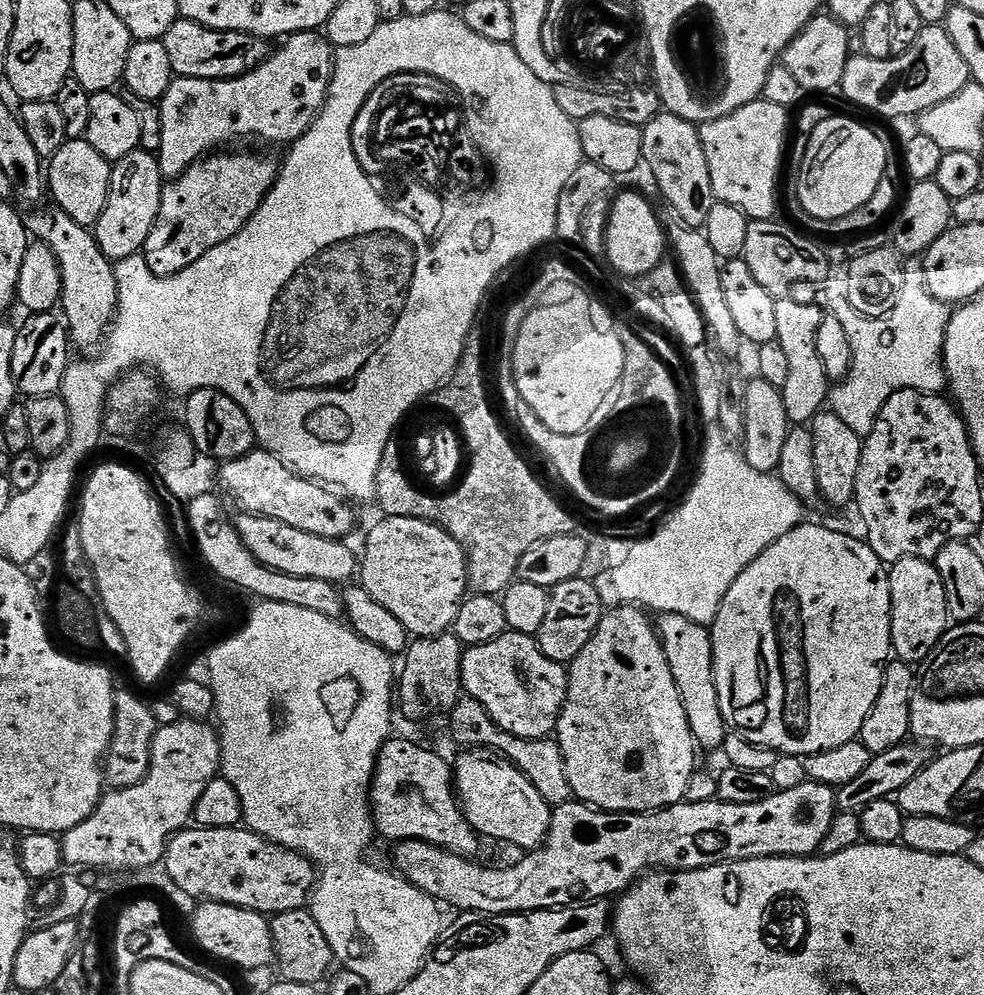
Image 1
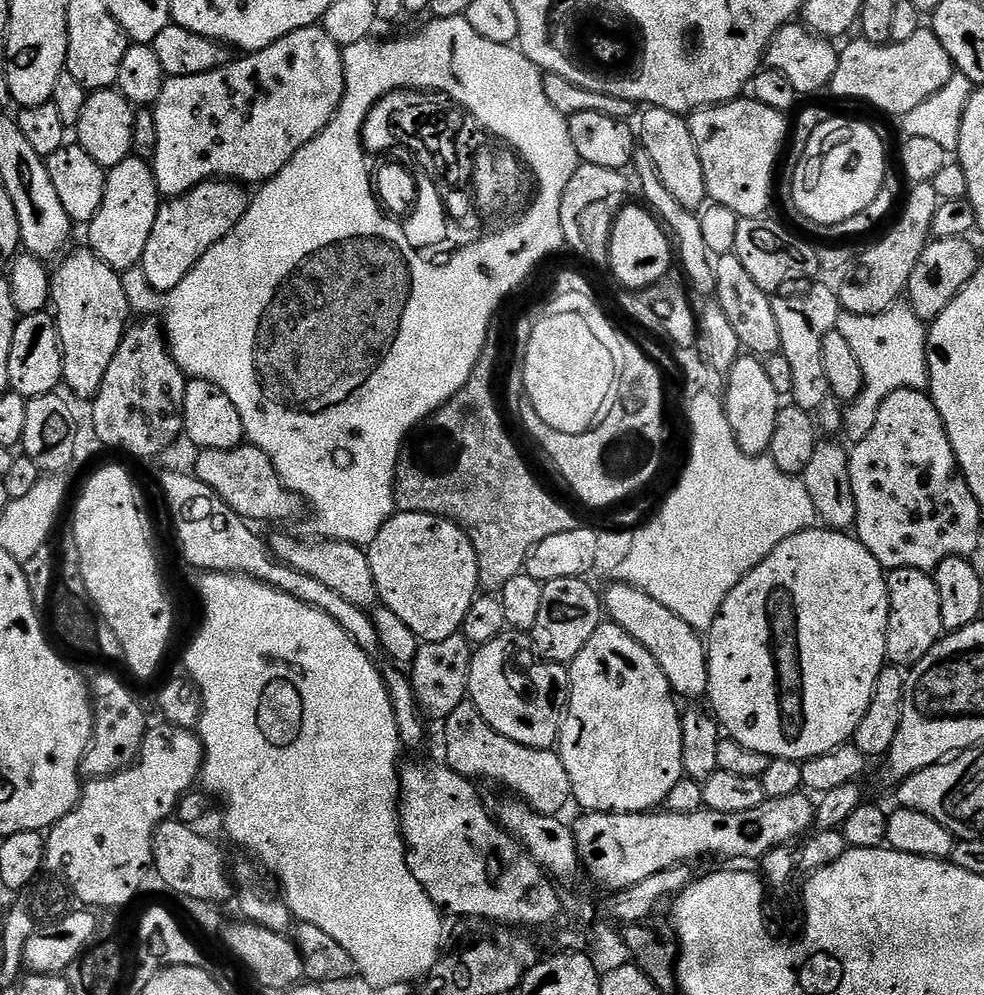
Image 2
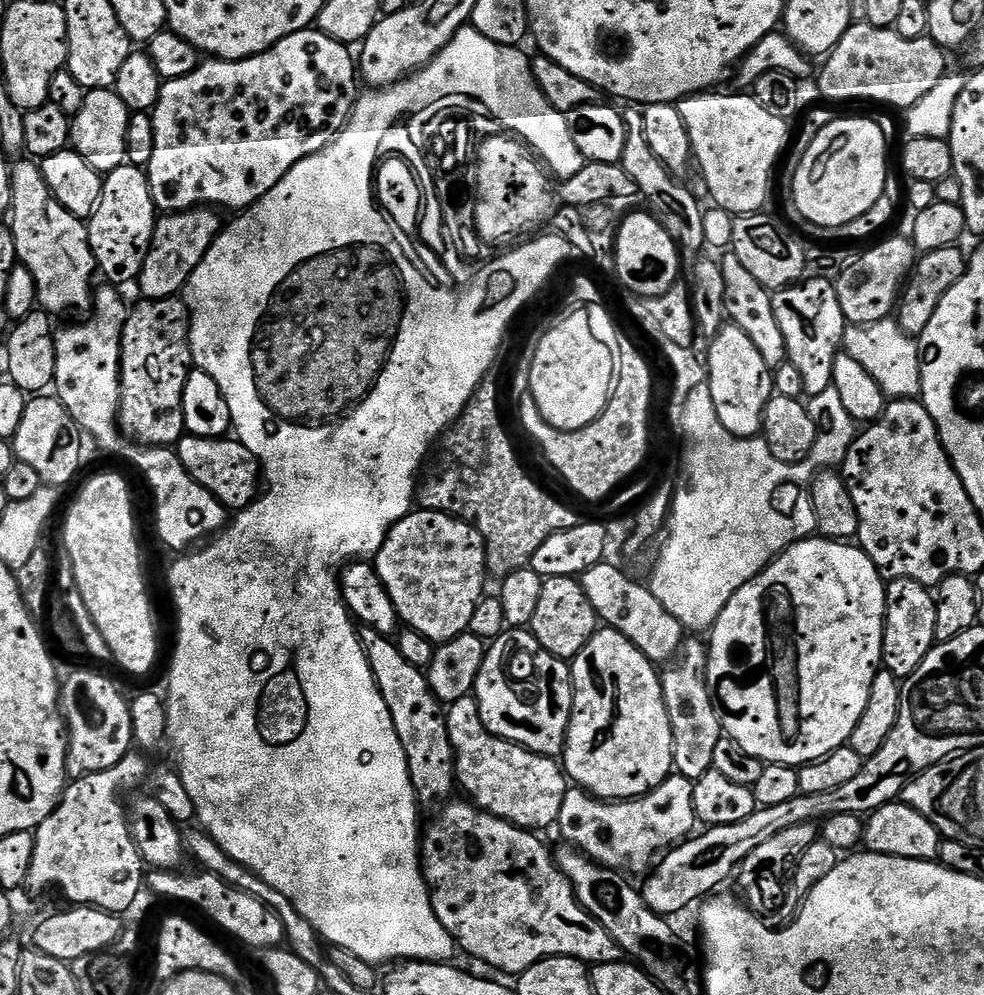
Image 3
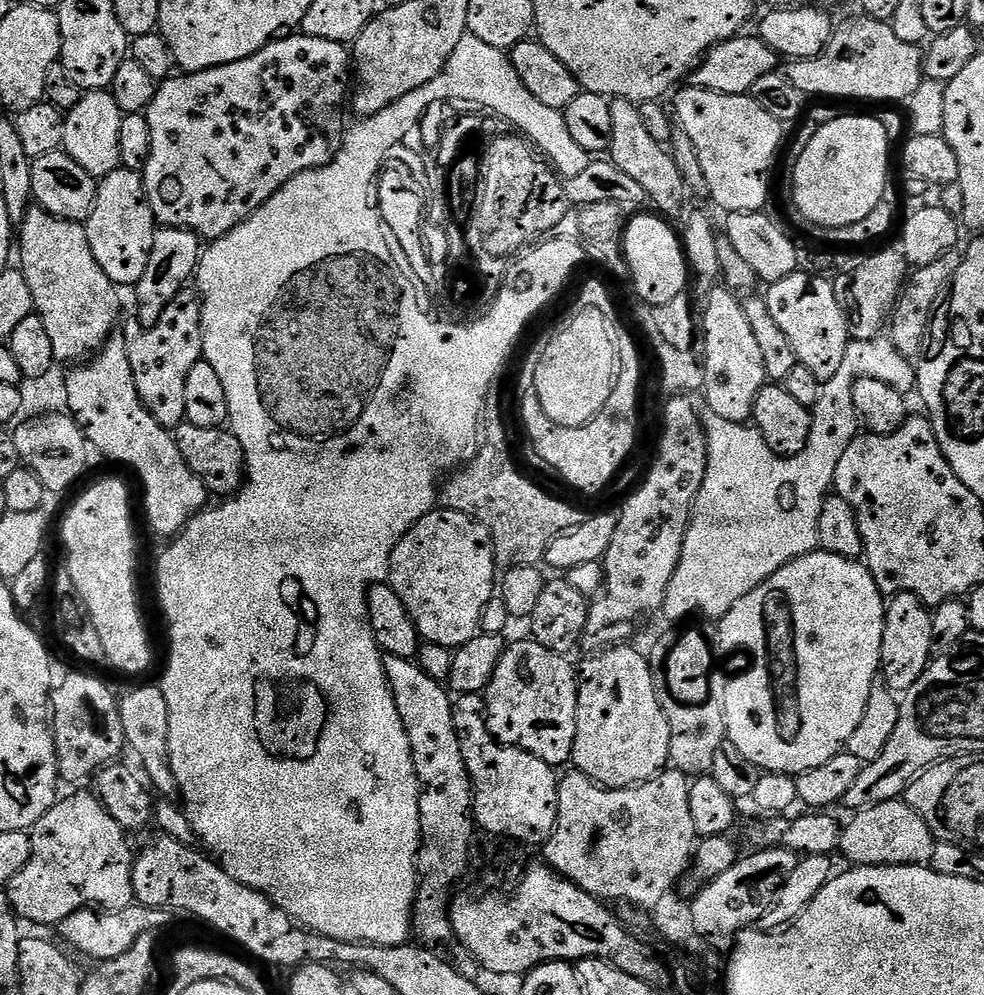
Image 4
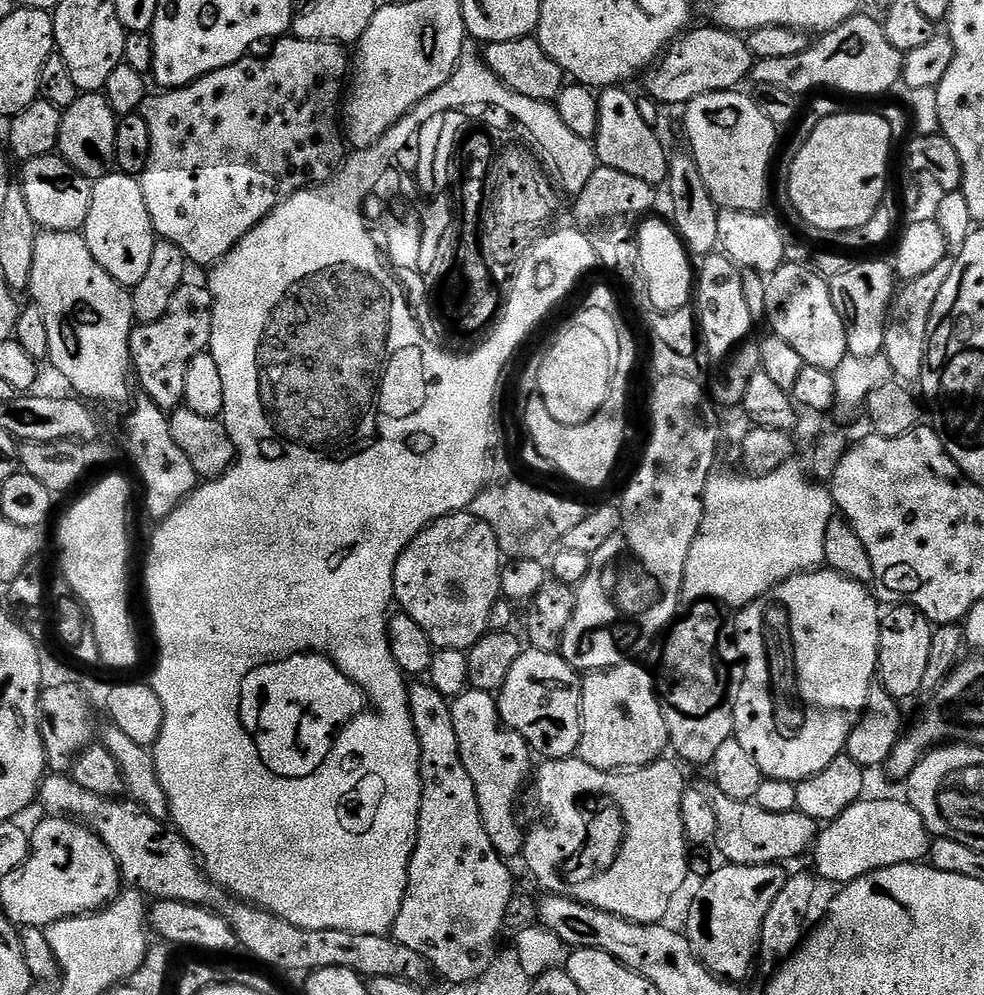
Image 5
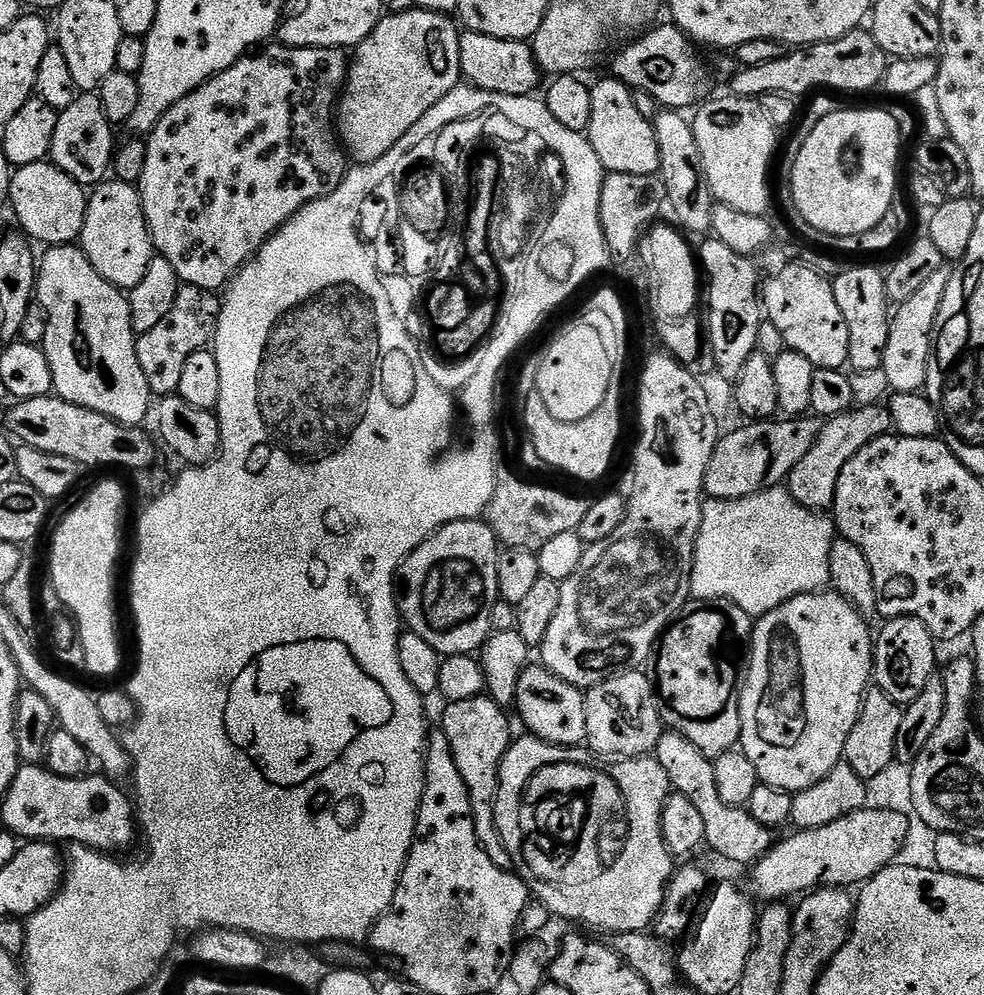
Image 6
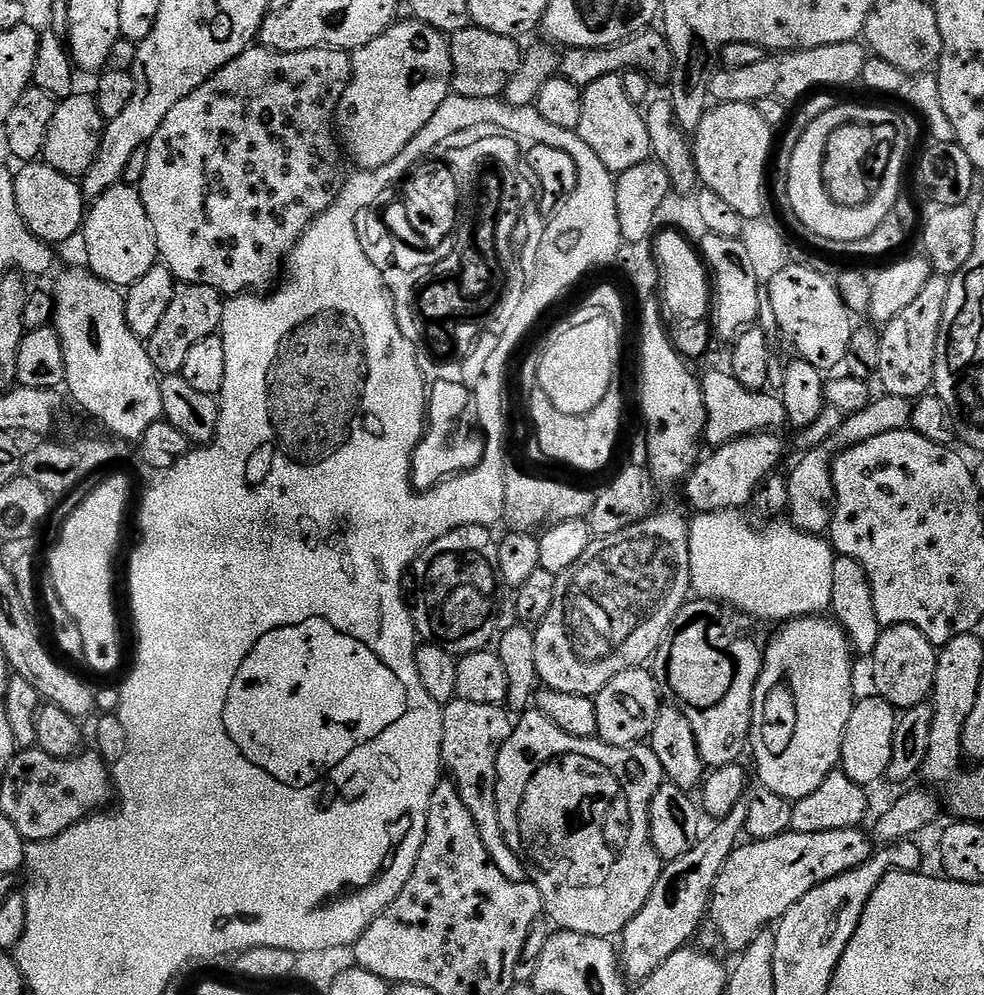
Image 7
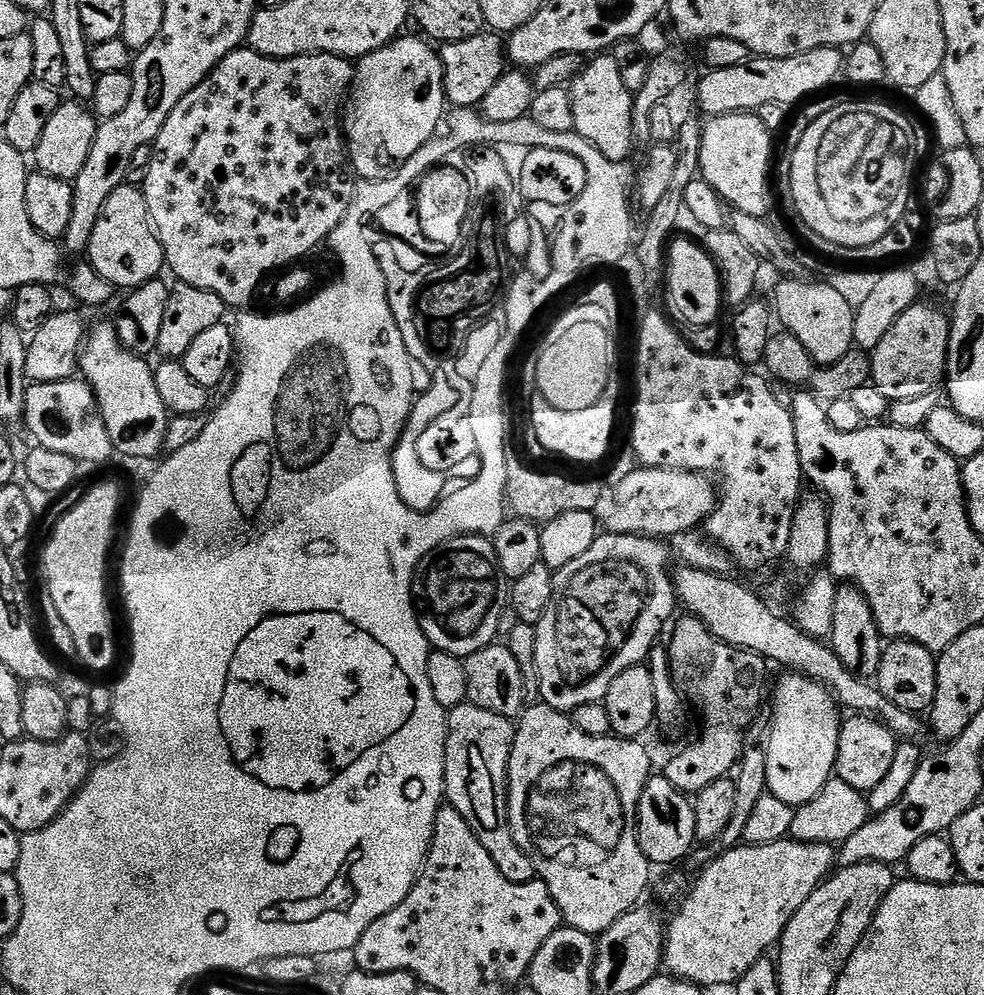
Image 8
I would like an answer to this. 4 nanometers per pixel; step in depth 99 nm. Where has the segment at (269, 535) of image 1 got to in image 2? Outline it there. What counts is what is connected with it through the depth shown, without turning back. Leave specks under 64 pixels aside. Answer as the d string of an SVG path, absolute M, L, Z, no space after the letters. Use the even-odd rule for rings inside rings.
M276 536L270 540L270 552L282 564L289 564L294 570L302 570L302 574L310 574L318 578L326 586L332 587L342 598L354 602L354 606L362 606L365 610L377 607L376 583L374 570L370 570L367 551L359 544L347 544L344 540L315 538L316 540L295 540L292 536Z

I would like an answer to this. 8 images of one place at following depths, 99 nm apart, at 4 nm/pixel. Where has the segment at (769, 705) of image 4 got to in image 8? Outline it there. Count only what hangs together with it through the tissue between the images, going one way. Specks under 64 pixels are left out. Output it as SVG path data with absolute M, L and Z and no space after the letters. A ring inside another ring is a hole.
M784 674L780 680L780 685L776 688L776 693L771 693L770 704L772 700L772 729L767 729L766 732L766 747L768 753L766 754L766 778L768 779L768 792L774 798L782 798L782 802L793 806L799 806L810 802L822 790L822 786L826 786L828 780L833 779L836 770L836 755L838 754L838 738L840 737L840 725L842 723L842 712L835 700L828 693L824 685L819 684L816 680L810 679L808 676L801 676L799 674Z

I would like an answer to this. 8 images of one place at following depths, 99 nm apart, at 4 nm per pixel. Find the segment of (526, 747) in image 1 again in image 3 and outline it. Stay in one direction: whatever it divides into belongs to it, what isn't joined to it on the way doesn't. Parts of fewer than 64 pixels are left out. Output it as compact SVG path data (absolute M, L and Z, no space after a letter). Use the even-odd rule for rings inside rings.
M475 695L458 698L458 702L447 705L446 715L450 742L456 751L458 784L471 803L519 828L541 830L559 821L570 781L553 757L540 756L529 748L490 734L480 717Z

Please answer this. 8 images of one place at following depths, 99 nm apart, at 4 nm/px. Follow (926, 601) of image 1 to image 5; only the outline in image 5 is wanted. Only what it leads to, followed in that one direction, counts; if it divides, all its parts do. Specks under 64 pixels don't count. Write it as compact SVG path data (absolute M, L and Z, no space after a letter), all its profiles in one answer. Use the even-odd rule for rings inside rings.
M913 604L889 607L881 615L878 680L897 701L904 702L907 696L919 693L922 689L922 678L926 678L926 662L930 662L933 627L926 614L922 614Z

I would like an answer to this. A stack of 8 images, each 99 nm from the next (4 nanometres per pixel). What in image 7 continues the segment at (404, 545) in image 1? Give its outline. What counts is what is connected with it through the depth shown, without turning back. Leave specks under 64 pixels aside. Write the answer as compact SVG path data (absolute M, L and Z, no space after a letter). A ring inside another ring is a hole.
M466 526L438 538L420 555L414 565L416 584L420 593L416 596L416 605L411 605L412 620L416 624L416 634L421 641L437 644L453 654L478 652L493 643L497 632L494 628L494 608L502 588L500 567L498 566L498 540L491 527Z

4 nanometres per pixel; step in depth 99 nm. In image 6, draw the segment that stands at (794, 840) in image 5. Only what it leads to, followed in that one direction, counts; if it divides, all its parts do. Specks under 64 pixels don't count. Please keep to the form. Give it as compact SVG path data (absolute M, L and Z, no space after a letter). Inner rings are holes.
M665 730L658 738L654 755L662 770L666 770L673 789L679 795L690 798L690 802L694 802L697 807L698 814L702 814L702 826L706 826L704 839L707 847L712 847L718 855L725 856L736 864L748 864L747 866L755 865L756 861L761 860L771 850L774 843L773 829L755 820L747 807L735 808L718 798L718 782L714 782L714 763L702 754L702 750L698 750L698 746L694 746L694 742L690 742L690 738L675 730Z

